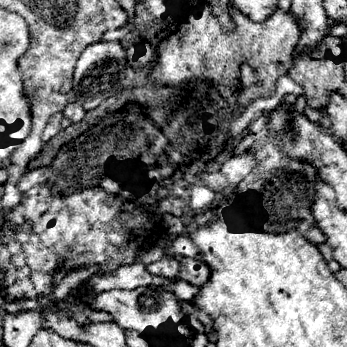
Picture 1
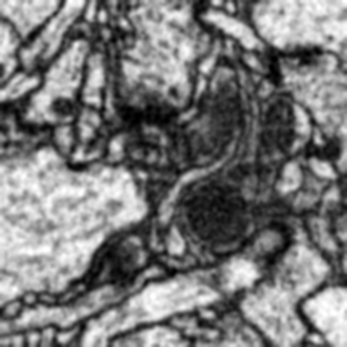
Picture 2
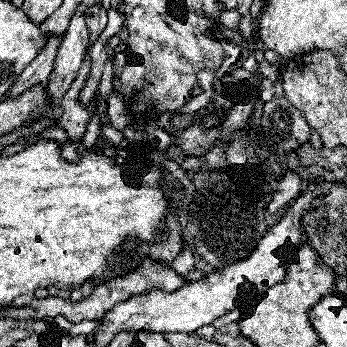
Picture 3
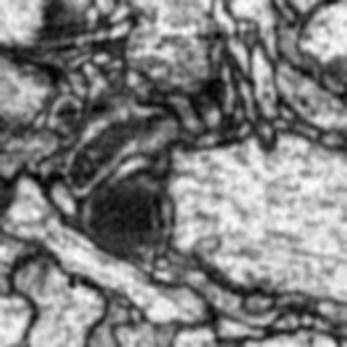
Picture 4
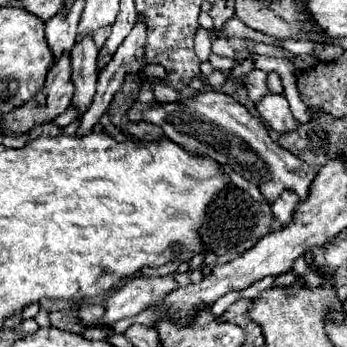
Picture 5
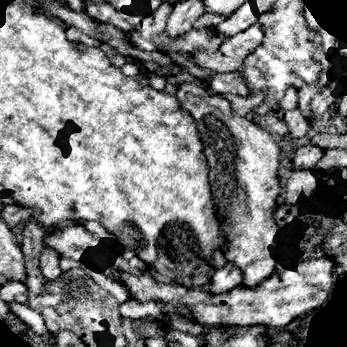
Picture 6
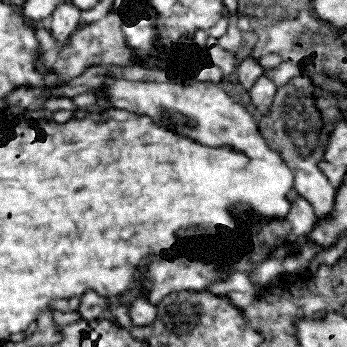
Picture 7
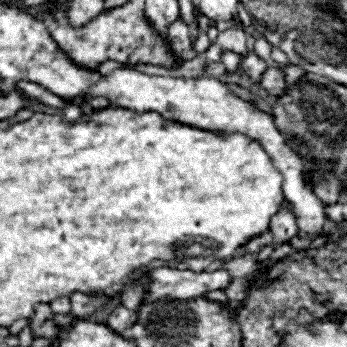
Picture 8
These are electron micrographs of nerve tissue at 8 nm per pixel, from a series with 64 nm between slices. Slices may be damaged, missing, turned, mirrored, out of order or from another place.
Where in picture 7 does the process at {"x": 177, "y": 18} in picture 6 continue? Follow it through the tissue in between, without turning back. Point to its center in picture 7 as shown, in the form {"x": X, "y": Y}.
{"x": 65, "y": 19}

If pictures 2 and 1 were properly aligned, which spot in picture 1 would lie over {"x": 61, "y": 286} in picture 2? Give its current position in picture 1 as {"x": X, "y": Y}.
{"x": 309, "y": 241}

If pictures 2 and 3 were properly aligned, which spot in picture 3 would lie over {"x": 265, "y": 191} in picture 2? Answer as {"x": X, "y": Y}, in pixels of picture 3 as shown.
{"x": 271, "y": 193}

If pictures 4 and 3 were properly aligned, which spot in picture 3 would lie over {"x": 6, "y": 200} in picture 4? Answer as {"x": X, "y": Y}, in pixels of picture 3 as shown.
{"x": 337, "y": 202}

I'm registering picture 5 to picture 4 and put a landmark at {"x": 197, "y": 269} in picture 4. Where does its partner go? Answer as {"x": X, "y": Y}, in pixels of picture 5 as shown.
{"x": 147, "y": 275}

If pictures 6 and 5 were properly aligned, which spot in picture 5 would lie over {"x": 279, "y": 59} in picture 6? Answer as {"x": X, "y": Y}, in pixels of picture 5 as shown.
{"x": 172, "y": 21}

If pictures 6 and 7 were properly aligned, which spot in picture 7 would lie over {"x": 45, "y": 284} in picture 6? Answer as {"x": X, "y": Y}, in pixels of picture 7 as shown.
{"x": 158, "y": 336}

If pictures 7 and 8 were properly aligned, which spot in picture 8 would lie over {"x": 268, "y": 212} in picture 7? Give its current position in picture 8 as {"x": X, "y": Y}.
{"x": 254, "y": 221}

